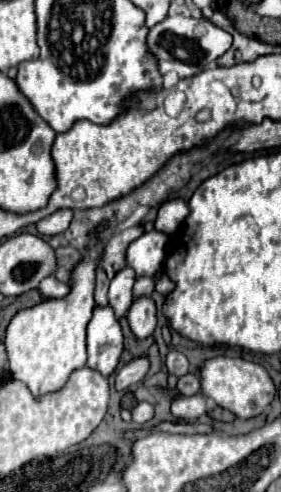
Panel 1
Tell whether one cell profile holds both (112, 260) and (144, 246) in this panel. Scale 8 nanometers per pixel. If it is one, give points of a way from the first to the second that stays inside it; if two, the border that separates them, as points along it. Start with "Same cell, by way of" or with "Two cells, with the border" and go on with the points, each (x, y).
Two cells, with the border (126, 266), (126, 252), (129, 248), (129, 245), (133, 241), (135, 241), (135, 239), (141, 237), (141, 235), (143, 235), (144, 232)

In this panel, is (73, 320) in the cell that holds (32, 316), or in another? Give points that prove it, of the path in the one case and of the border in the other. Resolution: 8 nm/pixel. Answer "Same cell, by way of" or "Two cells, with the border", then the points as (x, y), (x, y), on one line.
Same cell, by way of (41, 310)

